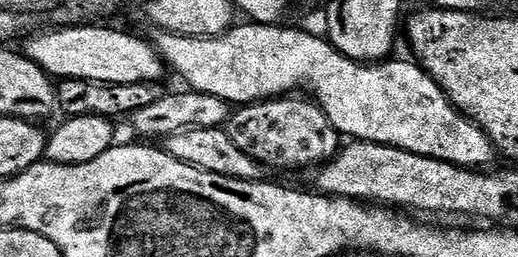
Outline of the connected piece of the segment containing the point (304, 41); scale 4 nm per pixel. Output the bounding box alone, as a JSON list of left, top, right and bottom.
[150,23,494,168]

